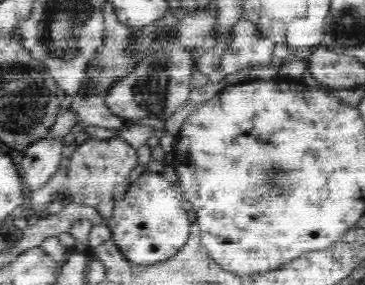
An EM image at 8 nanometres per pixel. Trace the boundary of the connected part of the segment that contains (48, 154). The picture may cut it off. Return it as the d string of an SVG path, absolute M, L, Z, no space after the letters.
M47 135L42 140L30 146L25 156L19 160L23 182L26 186L26 194L30 195L32 191L40 189L54 175L56 170L61 166L61 162L63 162L62 159L64 158L64 152L66 152L66 146L69 144L69 140L70 136L50 138Z

